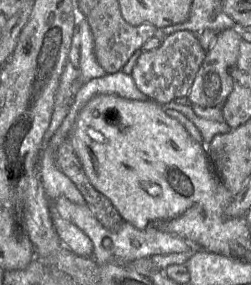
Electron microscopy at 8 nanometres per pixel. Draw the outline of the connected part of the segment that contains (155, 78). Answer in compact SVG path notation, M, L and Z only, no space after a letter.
M188 30L178 31L166 36L159 47L141 51L130 74L143 94L150 100L165 105L177 97L187 96L205 55L206 51L200 45L196 33Z

